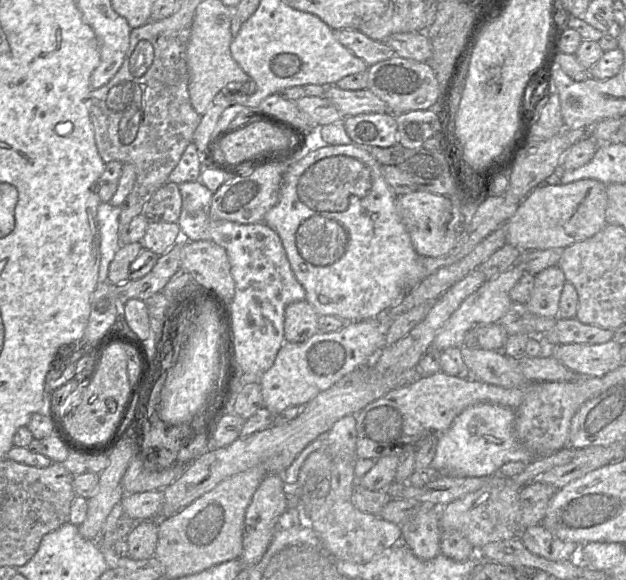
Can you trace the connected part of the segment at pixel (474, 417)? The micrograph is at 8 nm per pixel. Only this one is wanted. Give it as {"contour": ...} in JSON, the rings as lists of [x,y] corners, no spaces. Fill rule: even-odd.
{"contour":[[[477,403],[464,409],[451,426],[439,436],[430,471],[438,476],[481,477],[497,474],[500,467],[510,461],[531,462],[535,456],[519,442],[515,434],[515,410],[493,403]]]}

